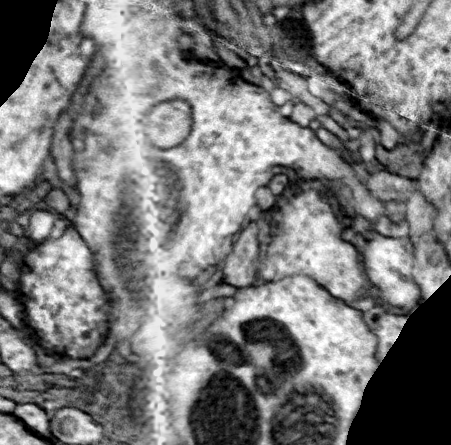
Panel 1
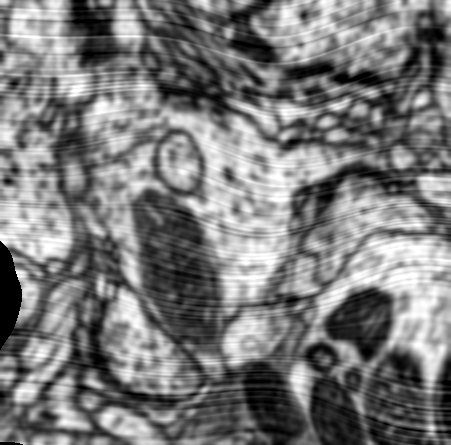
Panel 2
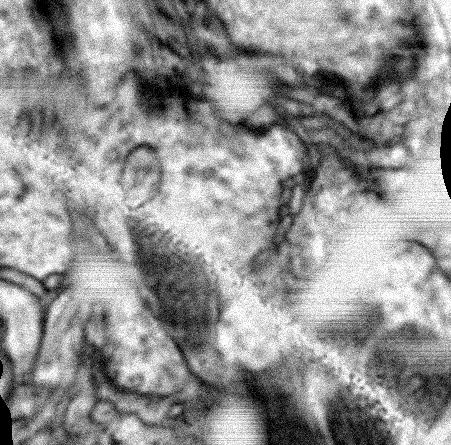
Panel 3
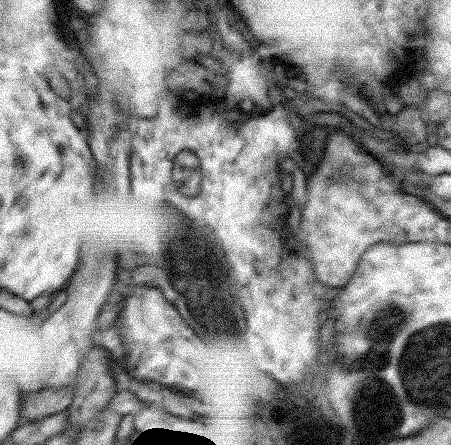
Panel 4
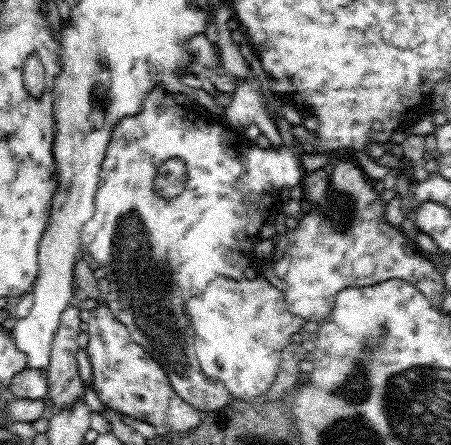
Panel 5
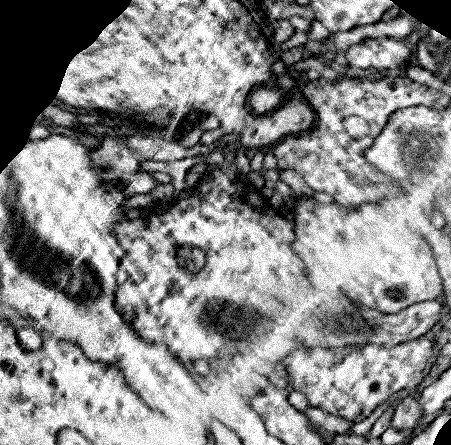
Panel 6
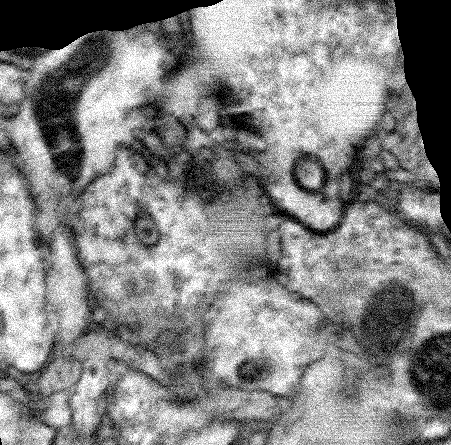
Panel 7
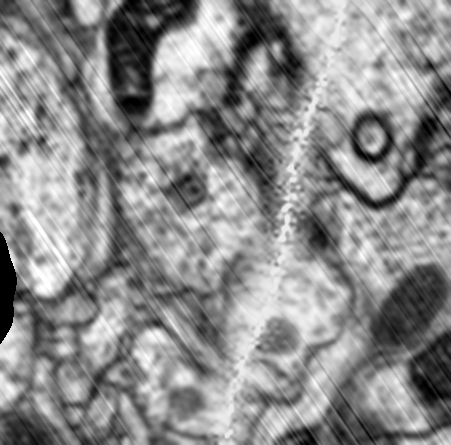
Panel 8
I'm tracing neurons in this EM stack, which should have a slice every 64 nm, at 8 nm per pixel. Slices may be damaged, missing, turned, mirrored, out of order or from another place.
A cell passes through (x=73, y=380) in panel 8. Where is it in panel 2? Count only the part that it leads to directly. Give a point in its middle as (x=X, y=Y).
(x=3, y=376)

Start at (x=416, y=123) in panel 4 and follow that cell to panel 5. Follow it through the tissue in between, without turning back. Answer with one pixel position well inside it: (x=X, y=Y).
(x=414, y=145)

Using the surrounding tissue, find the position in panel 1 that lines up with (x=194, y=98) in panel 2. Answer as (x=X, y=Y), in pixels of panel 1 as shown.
(x=214, y=68)

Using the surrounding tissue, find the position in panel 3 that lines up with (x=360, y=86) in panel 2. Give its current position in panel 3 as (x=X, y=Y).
(x=323, y=82)

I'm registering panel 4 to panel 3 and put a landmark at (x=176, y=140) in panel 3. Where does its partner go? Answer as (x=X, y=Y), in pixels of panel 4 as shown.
(x=211, y=139)

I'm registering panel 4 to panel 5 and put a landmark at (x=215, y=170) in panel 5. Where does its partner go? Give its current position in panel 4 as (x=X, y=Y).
(x=219, y=153)

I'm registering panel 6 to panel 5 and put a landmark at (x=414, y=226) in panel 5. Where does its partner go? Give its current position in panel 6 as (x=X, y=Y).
(x=360, y=76)

